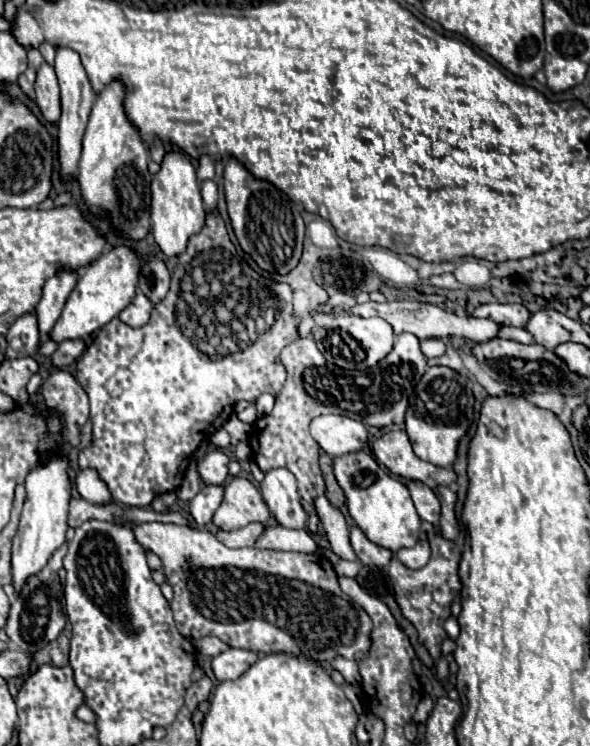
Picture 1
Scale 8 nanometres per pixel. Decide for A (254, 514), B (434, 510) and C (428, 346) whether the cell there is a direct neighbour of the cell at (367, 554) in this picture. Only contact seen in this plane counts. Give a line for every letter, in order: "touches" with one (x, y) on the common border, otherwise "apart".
A: apart
B: apart
C: apart

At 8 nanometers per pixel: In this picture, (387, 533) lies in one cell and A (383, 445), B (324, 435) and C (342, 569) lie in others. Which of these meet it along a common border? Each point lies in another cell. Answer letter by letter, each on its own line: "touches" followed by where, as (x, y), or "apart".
A: touches (385, 467)
B: touches (348, 453)
C: apart

